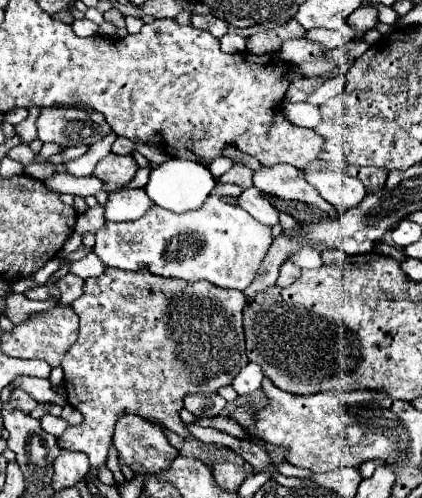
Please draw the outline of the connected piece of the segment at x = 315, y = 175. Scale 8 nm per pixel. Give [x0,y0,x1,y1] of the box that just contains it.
[306,171,366,211]

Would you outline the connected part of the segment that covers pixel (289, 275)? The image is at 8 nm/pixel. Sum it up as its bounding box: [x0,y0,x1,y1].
[276,261,300,287]

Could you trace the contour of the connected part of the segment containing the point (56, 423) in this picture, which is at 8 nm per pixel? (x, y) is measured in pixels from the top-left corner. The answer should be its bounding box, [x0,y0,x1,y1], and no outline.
[40,415,68,437]

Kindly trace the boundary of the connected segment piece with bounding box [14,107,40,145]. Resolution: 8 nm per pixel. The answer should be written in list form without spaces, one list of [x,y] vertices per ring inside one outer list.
[[[32,107],[28,119],[24,119],[22,123],[18,123],[18,125],[14,127],[16,137],[20,139],[20,143],[26,143],[26,145],[28,145],[28,143],[32,143],[32,141],[36,139],[36,127],[34,127],[34,123],[36,123],[36,119],[38,119],[38,113],[40,113],[40,109],[38,109],[38,107]]]

